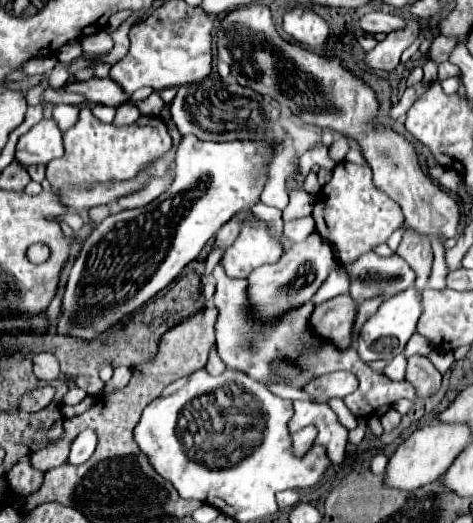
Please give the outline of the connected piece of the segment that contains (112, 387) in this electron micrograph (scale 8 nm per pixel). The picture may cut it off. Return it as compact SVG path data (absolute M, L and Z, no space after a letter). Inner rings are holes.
M116 367L112 379L108 383L104 383L104 393L120 391L128 385L128 381L130 381L130 369L128 367Z

